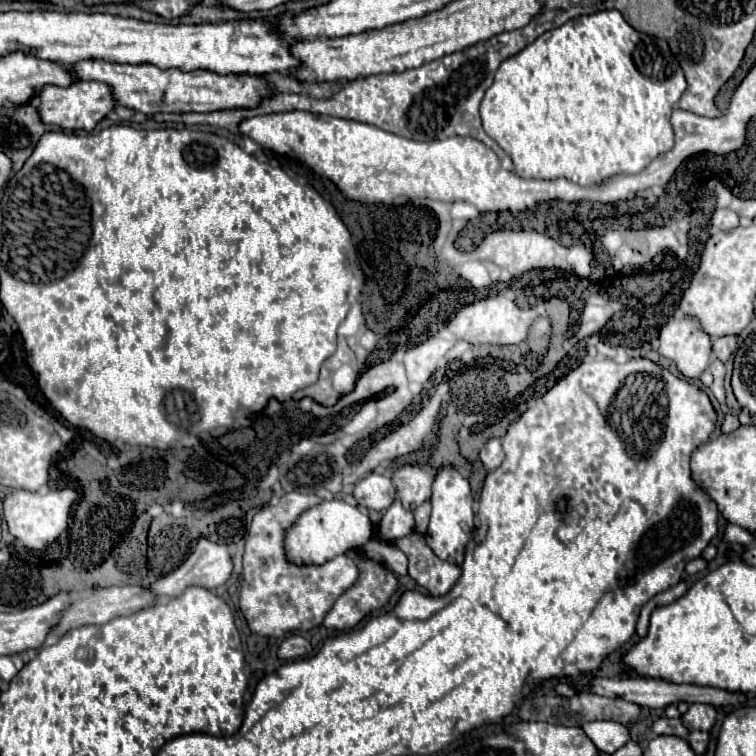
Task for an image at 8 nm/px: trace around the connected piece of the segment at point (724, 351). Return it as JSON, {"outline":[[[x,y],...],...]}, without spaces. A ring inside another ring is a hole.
{"outline":[[[720,336],[720,338],[712,338],[712,348],[716,352],[716,356],[726,362],[730,358],[730,354],[734,352],[736,348],[736,340],[738,336]]]}

